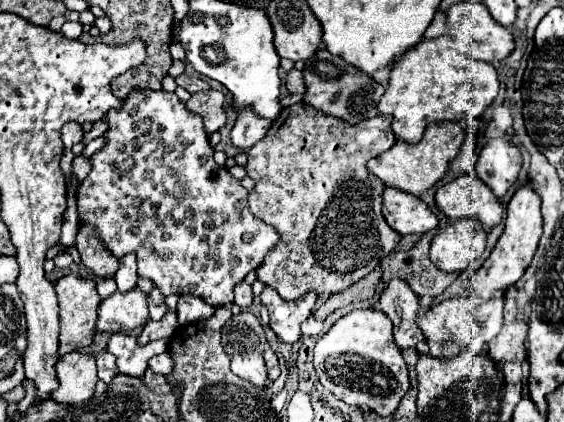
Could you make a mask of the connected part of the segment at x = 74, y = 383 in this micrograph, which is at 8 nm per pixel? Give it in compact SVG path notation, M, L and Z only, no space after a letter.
M70 352L56 364L60 388L52 392L52 400L64 404L82 404L92 398L96 376L96 358L94 354Z

